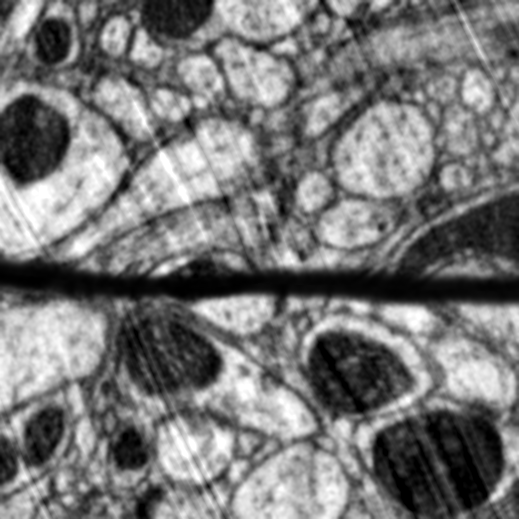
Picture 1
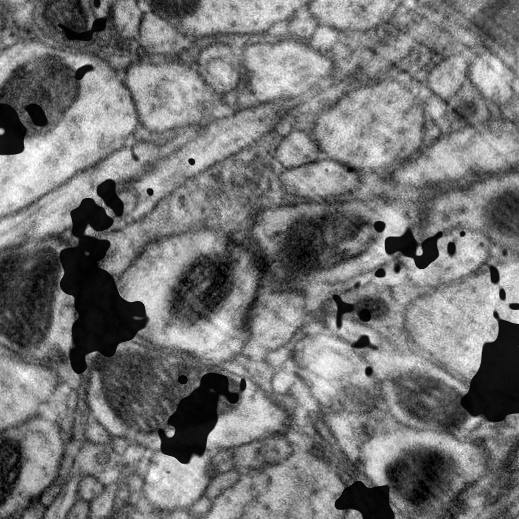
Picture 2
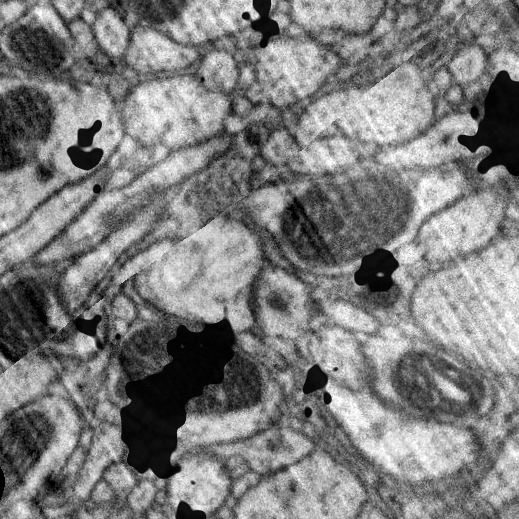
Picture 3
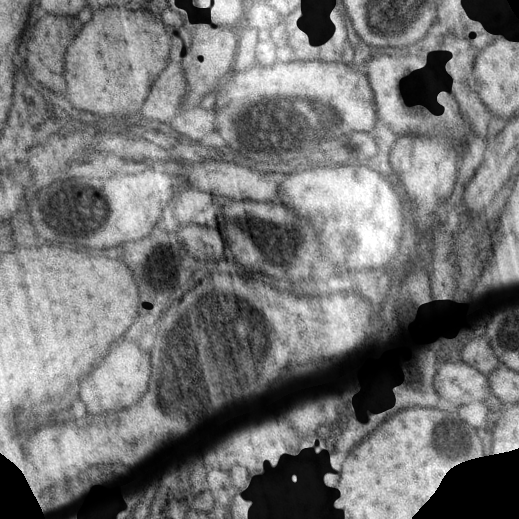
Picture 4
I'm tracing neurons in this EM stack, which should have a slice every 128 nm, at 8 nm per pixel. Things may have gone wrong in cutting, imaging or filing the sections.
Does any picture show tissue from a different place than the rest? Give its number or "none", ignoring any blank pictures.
none

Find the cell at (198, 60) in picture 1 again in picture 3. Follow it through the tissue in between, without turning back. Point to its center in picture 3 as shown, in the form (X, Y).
(219, 72)

